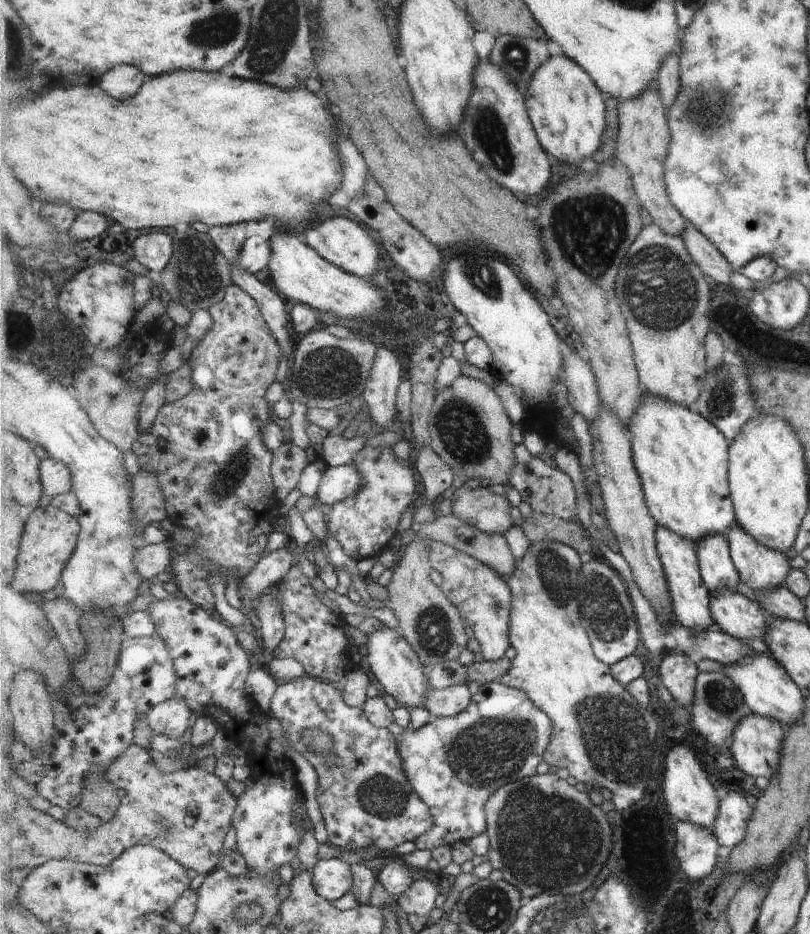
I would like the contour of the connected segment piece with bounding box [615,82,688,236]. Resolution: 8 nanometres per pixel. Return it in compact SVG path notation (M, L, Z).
M658 82L651 84L643 96L637 96L635 100L619 102L618 117L620 129L617 137L616 159L626 165L634 181L635 191L643 208L647 209L655 224L663 228L663 232L671 236L683 236L687 230L685 216L671 203L670 194L666 184L666 162L670 155L671 130L668 121L668 110L662 102L659 94Z

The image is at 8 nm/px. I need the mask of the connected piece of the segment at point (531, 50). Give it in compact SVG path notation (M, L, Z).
M501 36L496 38L489 60L499 66L515 86L531 88L535 72L549 60L550 48L535 37Z

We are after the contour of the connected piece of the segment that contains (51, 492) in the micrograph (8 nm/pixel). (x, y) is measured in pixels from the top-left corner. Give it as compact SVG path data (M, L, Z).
M48 457L41 460L39 470L45 495L53 498L73 491L71 470L63 462Z

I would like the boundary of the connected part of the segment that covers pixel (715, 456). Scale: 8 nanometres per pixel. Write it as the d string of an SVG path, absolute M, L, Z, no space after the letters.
M649 393L643 396L643 404L639 406L638 414L631 420L627 431L634 449L635 467L642 478L647 508L658 526L665 526L683 540L691 540L696 545L707 536L726 537L738 522L738 516L730 490L731 442L722 431L700 413Z

